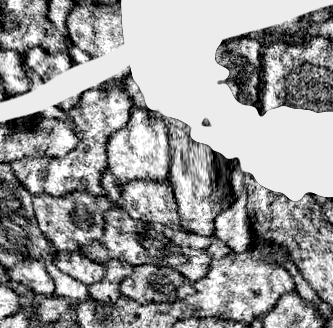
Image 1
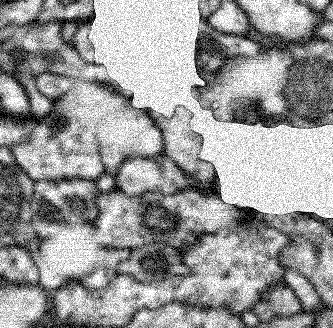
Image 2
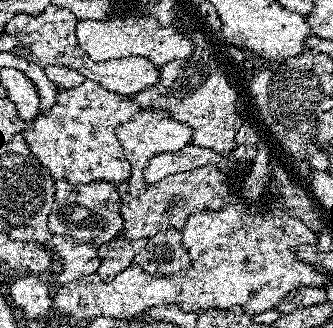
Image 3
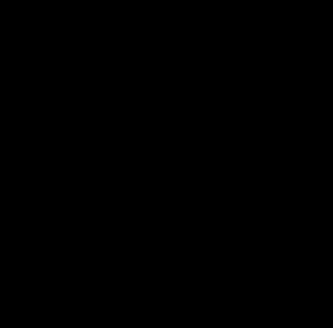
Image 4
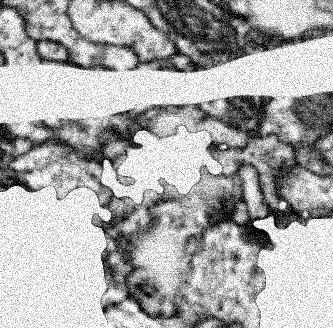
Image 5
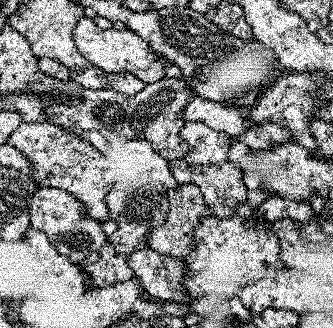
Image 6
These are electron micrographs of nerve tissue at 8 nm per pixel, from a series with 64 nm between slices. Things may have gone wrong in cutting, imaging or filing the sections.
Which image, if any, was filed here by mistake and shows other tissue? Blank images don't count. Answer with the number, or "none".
none

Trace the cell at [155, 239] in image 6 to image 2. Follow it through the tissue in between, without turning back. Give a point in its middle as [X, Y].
[179, 220]

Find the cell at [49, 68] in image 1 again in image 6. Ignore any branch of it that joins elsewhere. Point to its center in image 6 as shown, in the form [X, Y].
[53, 69]

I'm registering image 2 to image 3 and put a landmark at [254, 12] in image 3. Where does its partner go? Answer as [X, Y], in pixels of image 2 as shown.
[273, 6]

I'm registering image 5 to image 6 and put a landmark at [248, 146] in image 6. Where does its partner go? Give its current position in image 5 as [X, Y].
[253, 161]

